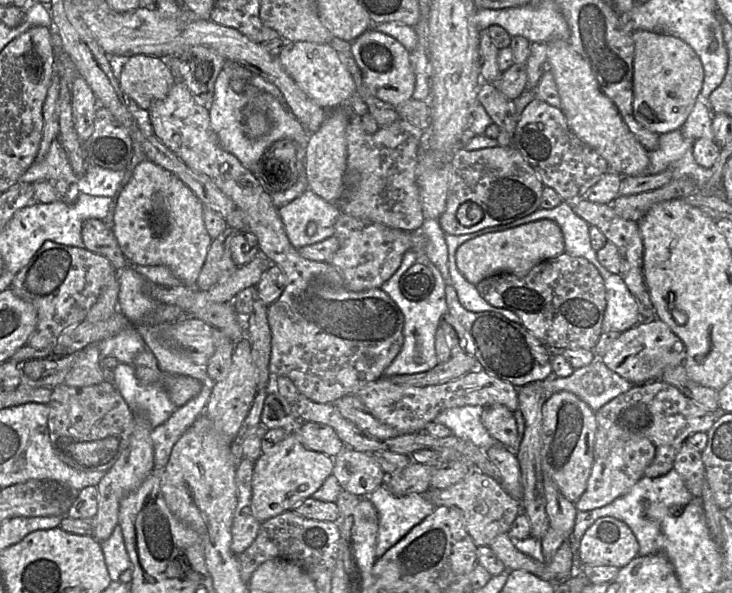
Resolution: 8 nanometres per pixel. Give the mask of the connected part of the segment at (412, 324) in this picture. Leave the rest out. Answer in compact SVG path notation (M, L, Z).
M408 250L402 258L401 264L396 272L385 281L381 289L389 295L389 297L397 304L404 315L403 336L404 341L402 348L392 363L385 369L383 377L391 377L394 375L413 375L427 372L438 365L435 350L435 334L439 328L442 318L447 313L445 282L441 272L436 266L426 259L426 265L431 270L434 277L435 285L430 295L420 301L412 301L407 299L401 292L399 280L404 272L417 262L417 254L413 250Z

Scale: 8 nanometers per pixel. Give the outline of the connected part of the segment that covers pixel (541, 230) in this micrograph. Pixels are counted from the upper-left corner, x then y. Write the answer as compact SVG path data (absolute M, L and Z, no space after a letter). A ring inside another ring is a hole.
M541 219L504 231L486 233L458 247L456 266L463 277L477 285L483 279L499 273L526 276L539 262L556 257L564 252L564 238L558 224Z

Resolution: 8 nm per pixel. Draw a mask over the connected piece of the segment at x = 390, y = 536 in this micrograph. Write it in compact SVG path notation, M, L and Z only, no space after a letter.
M385 484L365 497L372 502L379 517L376 558L380 558L436 507L425 494L398 496Z

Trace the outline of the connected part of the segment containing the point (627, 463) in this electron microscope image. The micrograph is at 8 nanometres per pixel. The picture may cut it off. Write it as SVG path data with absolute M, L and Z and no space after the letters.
M630 437L627 440L620 440L608 456L595 460L585 492L575 502L576 510L584 512L602 508L626 494L644 477L644 472L652 463L655 454L654 444L645 437Z

